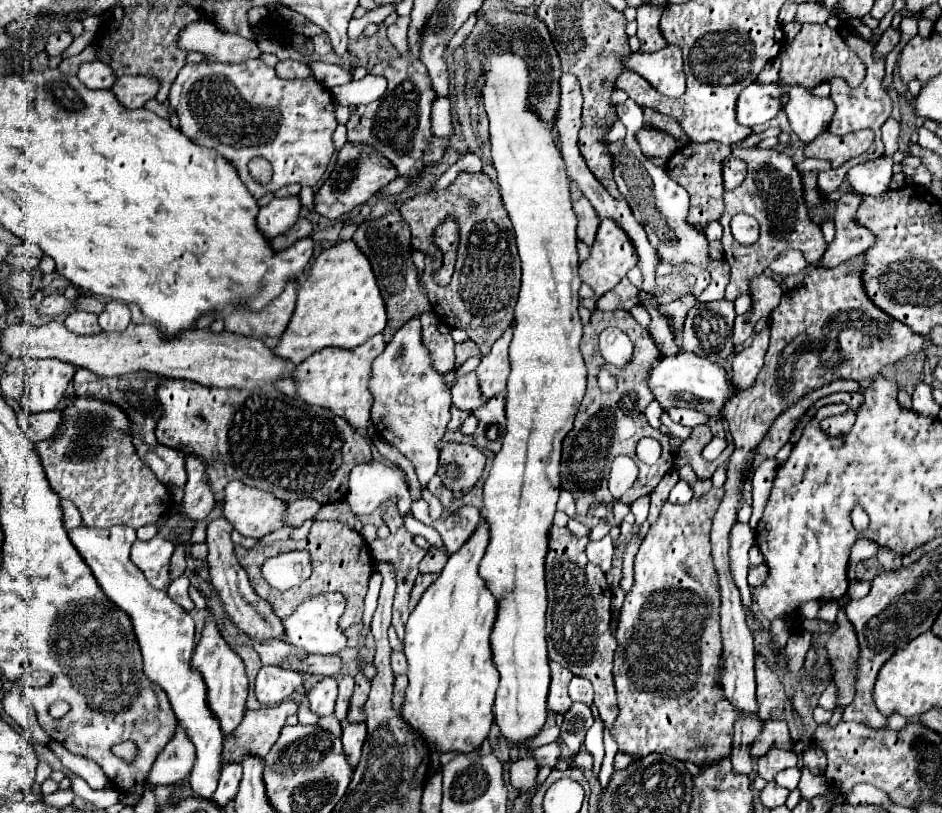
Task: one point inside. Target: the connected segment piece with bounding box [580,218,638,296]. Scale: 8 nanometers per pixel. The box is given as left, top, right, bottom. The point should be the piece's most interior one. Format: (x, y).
(612, 255)

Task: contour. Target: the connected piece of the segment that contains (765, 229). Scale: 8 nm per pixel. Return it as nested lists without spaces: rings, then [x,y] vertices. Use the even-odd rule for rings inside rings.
[[[742,148],[734,150],[736,158],[744,160],[748,164],[748,172],[744,182],[734,188],[732,192],[724,194],[724,214],[720,216],[720,224],[724,226],[724,258],[730,264],[730,284],[726,288],[726,300],[736,300],[742,294],[750,296],[750,278],[760,276],[786,248],[798,248],[804,252],[808,264],[820,260],[820,256],[826,250],[826,242],[822,236],[822,228],[814,224],[808,216],[808,206],[804,200],[804,186],[802,186],[802,174],[798,172],[794,160],[778,150],[758,150],[758,148]],[[734,214],[750,214],[760,224],[760,238],[756,244],[744,246],[734,240],[730,232],[730,218]]]

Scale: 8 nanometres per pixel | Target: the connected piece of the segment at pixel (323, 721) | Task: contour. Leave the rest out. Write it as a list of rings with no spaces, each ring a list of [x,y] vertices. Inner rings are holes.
[[[330,714],[326,718],[320,718],[318,726],[324,728],[324,730],[328,730],[328,732],[332,732],[332,734],[336,734],[336,736],[342,736],[342,724],[338,722],[338,718],[334,714]]]

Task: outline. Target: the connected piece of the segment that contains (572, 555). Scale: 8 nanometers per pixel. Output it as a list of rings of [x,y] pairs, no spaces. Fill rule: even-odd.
[[[552,526],[546,554],[546,642],[550,660],[566,666],[572,674],[588,678],[594,686],[594,704],[610,728],[616,718],[616,692],[612,682],[612,660],[616,638],[610,634],[610,598],[604,572],[586,558],[588,538],[574,538],[567,527]]]

